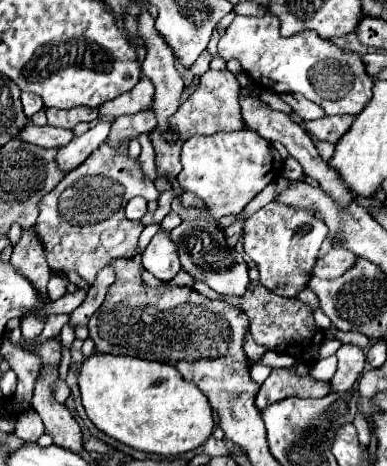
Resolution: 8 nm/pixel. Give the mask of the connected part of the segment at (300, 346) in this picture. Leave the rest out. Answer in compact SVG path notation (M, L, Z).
M195 282L193 288L207 296L209 299L225 300L237 308L241 308L247 316L249 316L249 322L251 322L251 336L257 344L269 348L269 350L279 350L279 352L289 352L293 354L295 358L299 358L301 362L307 362L307 364L315 364L317 360L317 350L323 342L323 330L317 328L315 320L313 320L313 310L301 302L299 298L283 298L283 296L277 296L273 294L271 290L267 290L265 286L261 284L255 284L251 282L251 286L247 288L247 294L243 298L235 298L235 296L221 296L221 294L215 294L209 286L205 286L205 282Z

